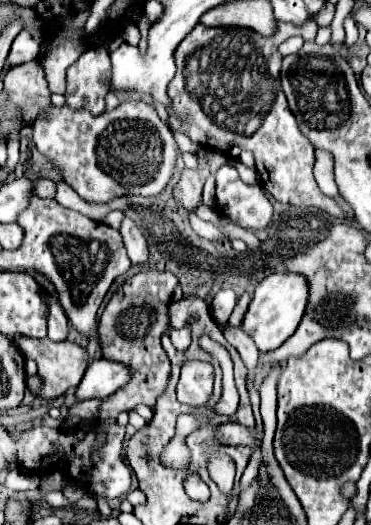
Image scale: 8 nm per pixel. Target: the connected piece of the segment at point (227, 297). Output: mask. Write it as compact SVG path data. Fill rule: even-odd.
M221 290L215 294L213 302L211 302L211 310L213 310L213 316L219 324L227 324L233 308L237 304L237 296L233 290Z

